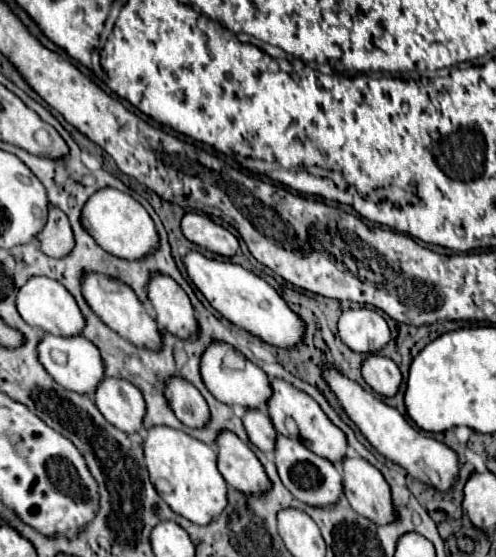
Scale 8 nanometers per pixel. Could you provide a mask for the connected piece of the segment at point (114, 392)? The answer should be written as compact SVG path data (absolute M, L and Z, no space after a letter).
M107 377L101 381L101 387L97 387L93 401L103 417L117 429L135 433L143 427L145 399L133 383Z

